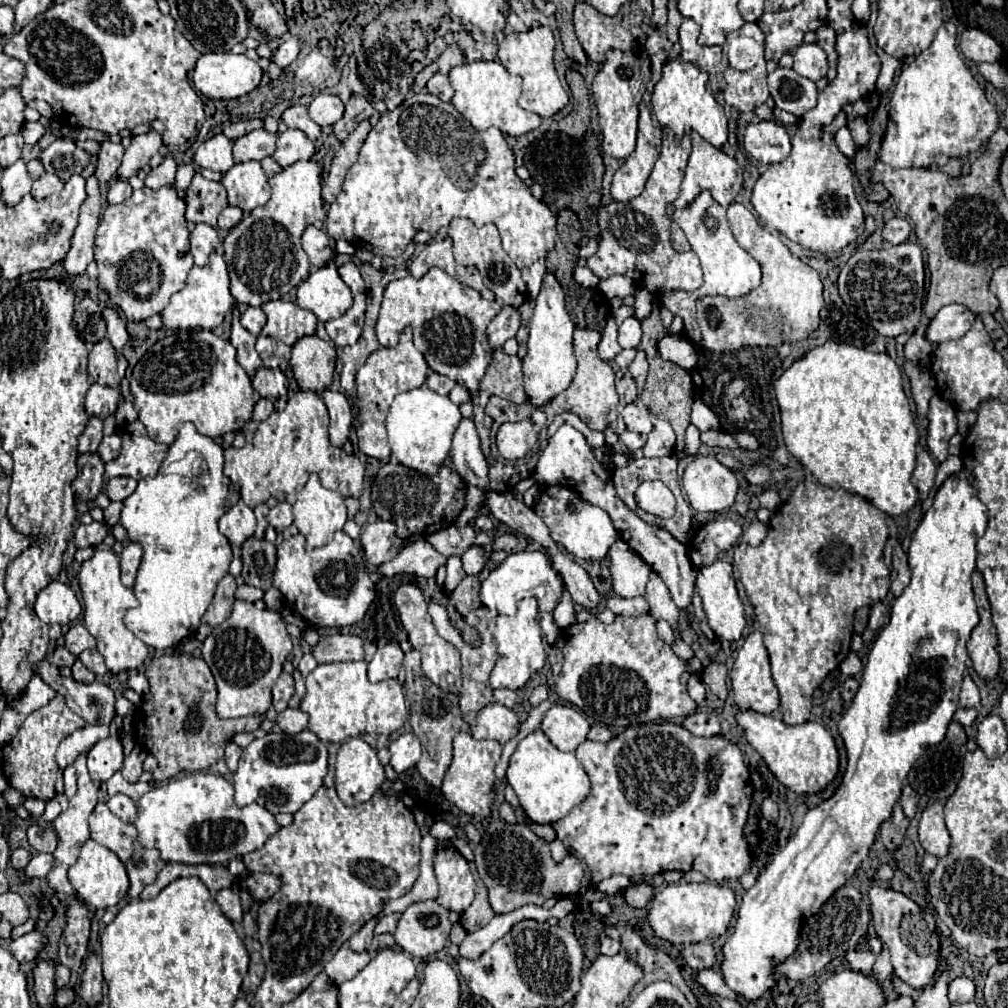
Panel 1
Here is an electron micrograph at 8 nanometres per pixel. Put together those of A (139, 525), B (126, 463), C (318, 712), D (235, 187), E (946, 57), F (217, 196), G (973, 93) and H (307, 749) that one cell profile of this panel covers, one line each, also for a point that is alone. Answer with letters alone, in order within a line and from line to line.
A
B
C
D
E G
F
H

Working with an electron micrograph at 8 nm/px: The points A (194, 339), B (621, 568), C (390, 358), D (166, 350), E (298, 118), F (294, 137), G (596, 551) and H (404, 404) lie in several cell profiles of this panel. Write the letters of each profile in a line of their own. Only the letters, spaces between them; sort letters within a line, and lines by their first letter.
A D
B
C
E
F
G
H

